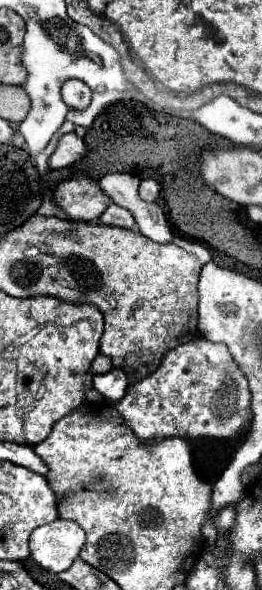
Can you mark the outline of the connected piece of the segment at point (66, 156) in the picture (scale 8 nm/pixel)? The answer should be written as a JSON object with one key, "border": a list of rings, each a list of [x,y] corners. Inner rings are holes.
{"border":[[[65,134],[59,142],[55,152],[49,158],[49,168],[57,170],[57,168],[67,168],[71,164],[75,164],[81,156],[85,154],[85,144],[77,134]]]}

